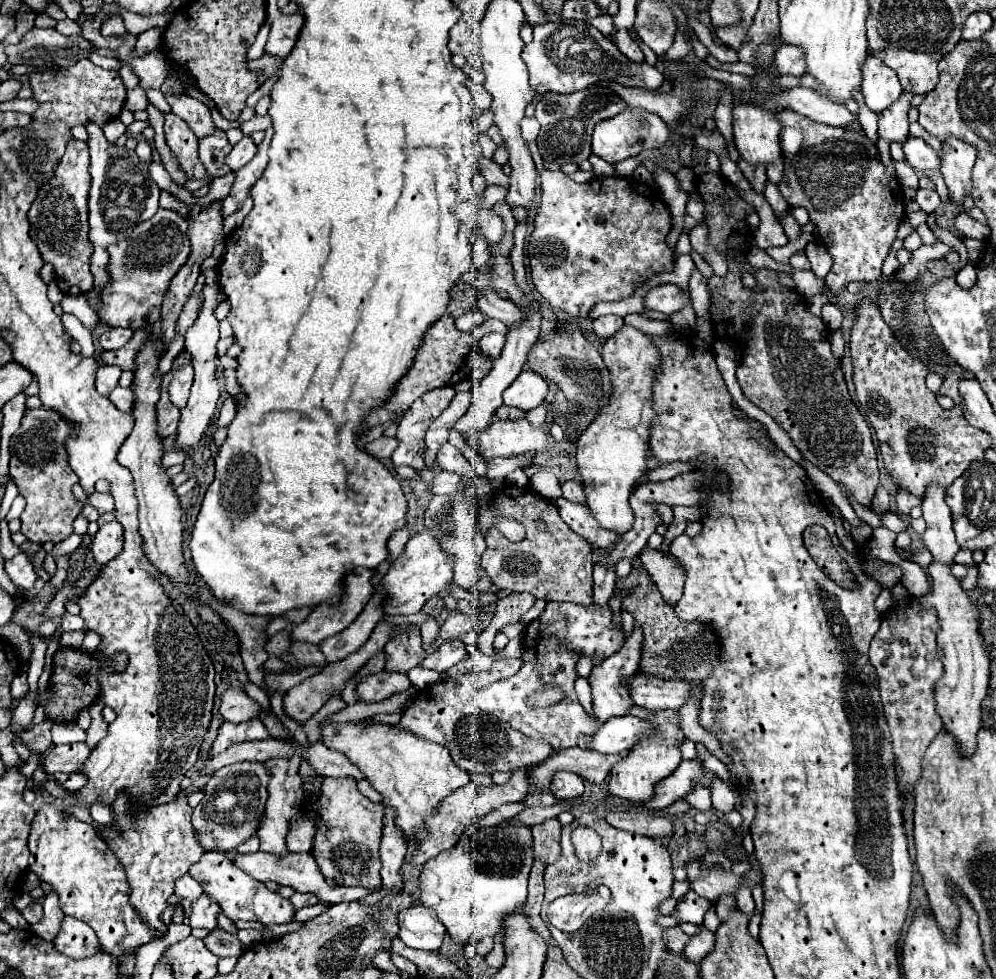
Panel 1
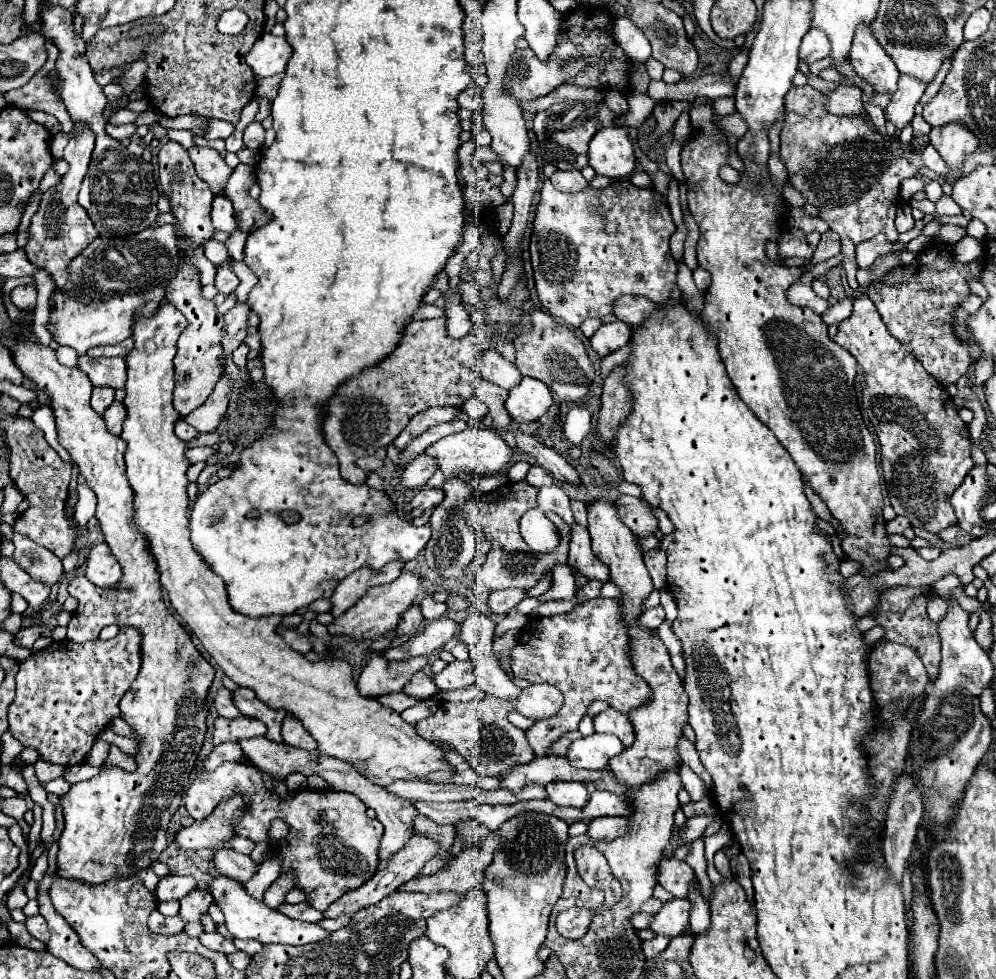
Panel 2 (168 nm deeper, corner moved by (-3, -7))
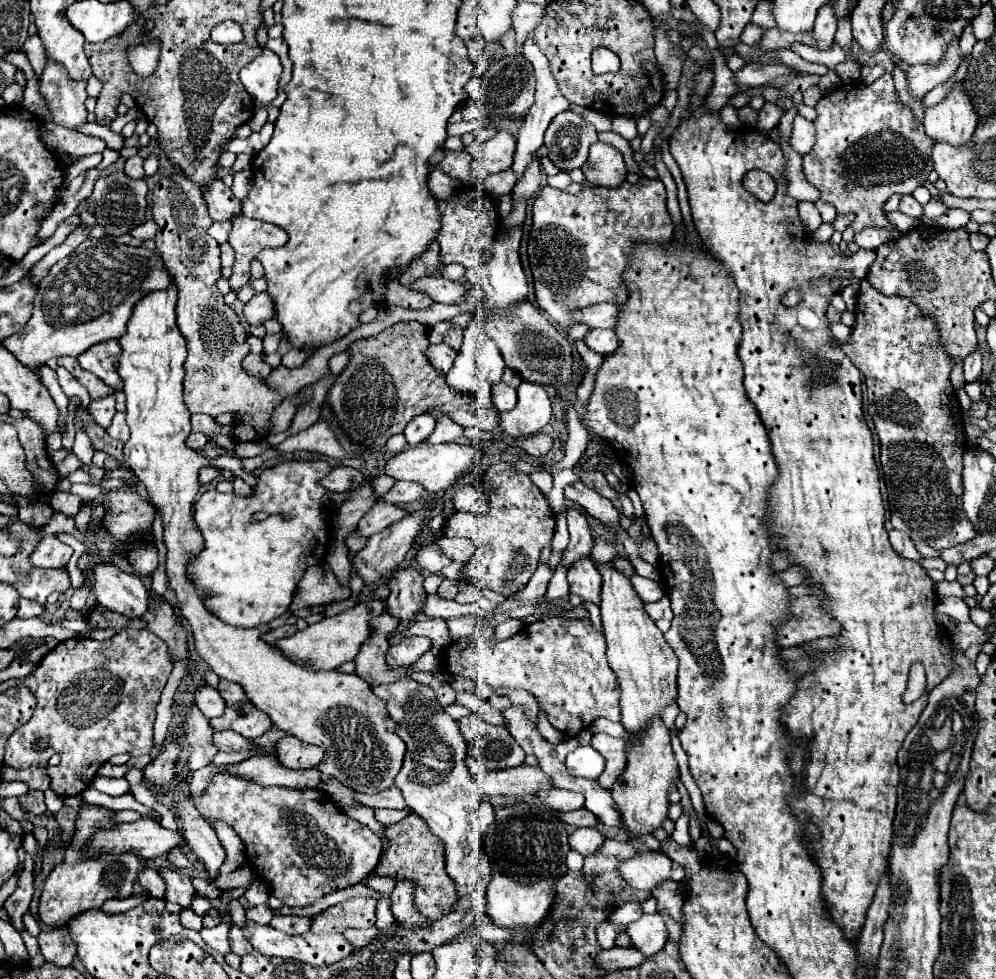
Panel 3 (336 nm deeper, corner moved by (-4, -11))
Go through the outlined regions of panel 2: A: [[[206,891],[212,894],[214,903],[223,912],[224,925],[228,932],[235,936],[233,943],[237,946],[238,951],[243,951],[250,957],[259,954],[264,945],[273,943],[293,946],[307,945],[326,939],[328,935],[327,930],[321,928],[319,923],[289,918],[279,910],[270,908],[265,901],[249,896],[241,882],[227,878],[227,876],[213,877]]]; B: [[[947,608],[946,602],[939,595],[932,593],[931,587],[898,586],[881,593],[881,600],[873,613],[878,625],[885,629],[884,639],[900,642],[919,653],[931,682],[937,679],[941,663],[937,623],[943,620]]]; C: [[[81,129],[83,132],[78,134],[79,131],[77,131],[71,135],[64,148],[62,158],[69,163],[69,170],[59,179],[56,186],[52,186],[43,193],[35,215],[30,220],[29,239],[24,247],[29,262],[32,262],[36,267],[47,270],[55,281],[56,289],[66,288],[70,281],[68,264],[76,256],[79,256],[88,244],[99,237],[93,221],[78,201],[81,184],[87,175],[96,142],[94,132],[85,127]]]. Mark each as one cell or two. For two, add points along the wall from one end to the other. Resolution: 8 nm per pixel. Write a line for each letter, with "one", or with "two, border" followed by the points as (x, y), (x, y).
A: two, border (235, 939), (253, 938), (263, 945)
B: two, border (932, 593), (927, 598), (925, 609), (927, 614), (936, 623)
C: one

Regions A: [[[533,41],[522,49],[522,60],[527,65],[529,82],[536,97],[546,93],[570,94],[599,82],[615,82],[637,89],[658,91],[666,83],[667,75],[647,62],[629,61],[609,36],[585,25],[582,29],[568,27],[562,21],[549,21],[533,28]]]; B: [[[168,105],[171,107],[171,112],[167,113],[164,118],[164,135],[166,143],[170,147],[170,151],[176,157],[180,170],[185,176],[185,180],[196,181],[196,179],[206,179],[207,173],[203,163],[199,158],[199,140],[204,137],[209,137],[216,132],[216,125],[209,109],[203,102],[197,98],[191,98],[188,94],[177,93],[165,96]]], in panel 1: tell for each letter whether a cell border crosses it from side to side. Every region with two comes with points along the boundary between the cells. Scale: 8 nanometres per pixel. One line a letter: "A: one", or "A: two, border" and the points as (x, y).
A: one
B: two, border (170, 112), (178, 116), (198, 140)

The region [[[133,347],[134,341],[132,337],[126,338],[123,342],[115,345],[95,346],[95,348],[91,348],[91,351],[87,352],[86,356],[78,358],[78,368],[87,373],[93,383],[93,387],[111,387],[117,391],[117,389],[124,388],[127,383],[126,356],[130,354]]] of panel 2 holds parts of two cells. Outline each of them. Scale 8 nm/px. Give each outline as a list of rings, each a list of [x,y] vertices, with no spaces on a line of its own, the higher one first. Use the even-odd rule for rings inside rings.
[[[130,337],[119,344],[95,346],[95,348],[91,348],[91,351],[87,352],[87,355],[92,356],[92,359],[100,357],[126,357],[130,354],[133,347],[134,341]]]
[[[81,356],[78,358],[78,368],[87,373],[93,387],[111,387],[115,391],[124,388],[127,383],[127,358],[126,357],[100,357],[92,359],[92,356]]]

